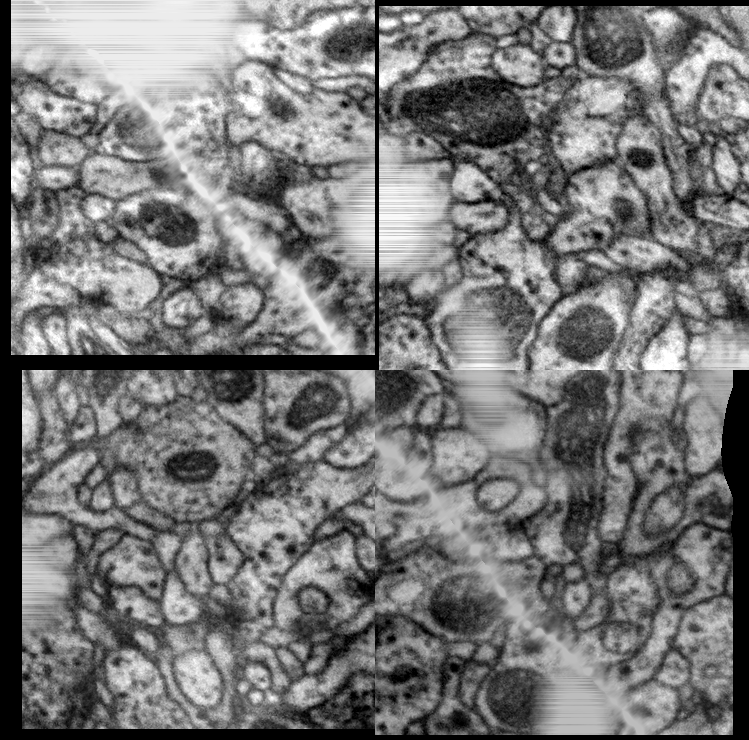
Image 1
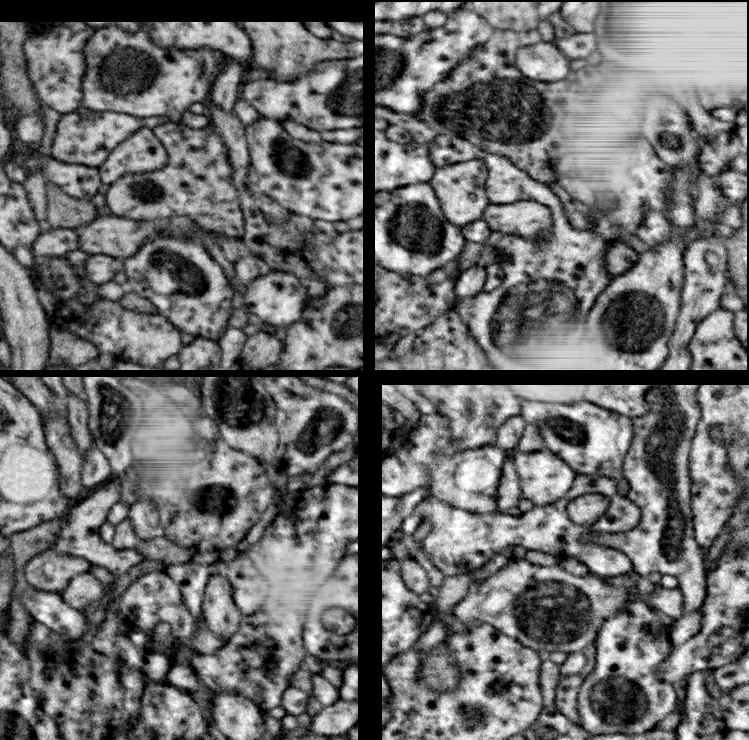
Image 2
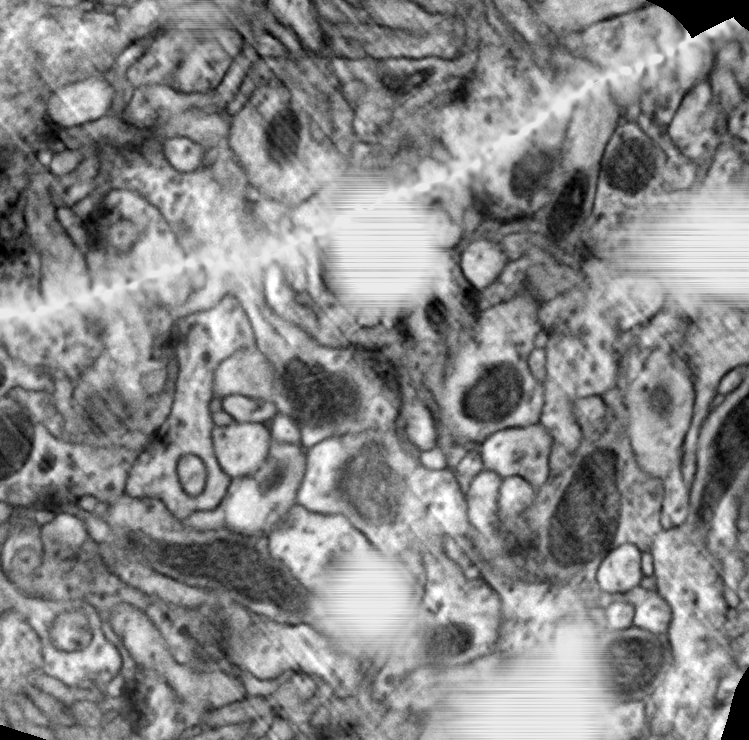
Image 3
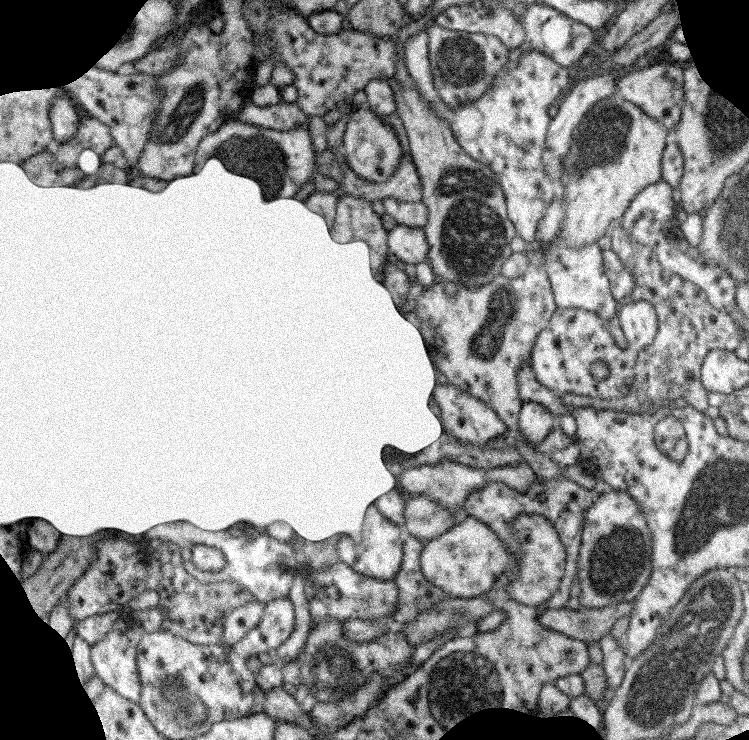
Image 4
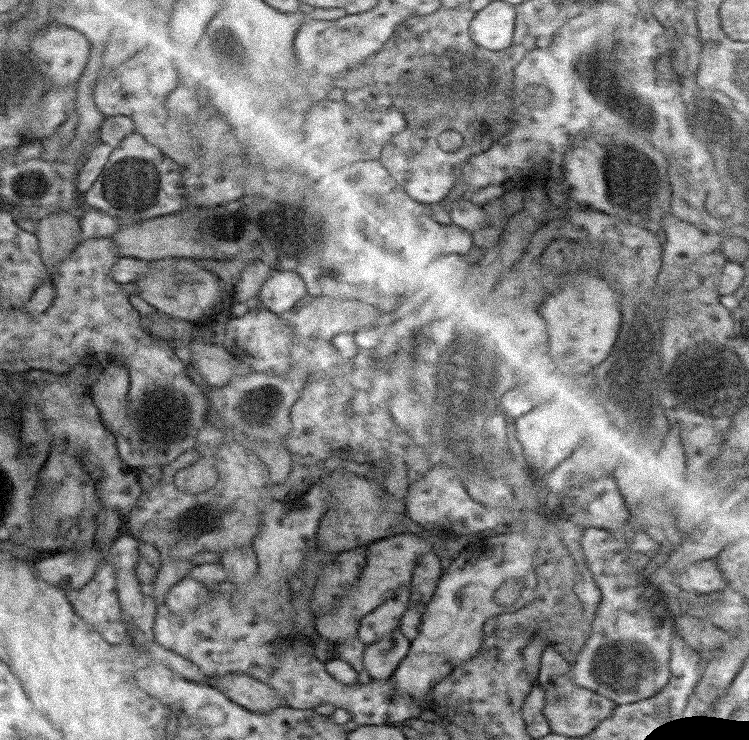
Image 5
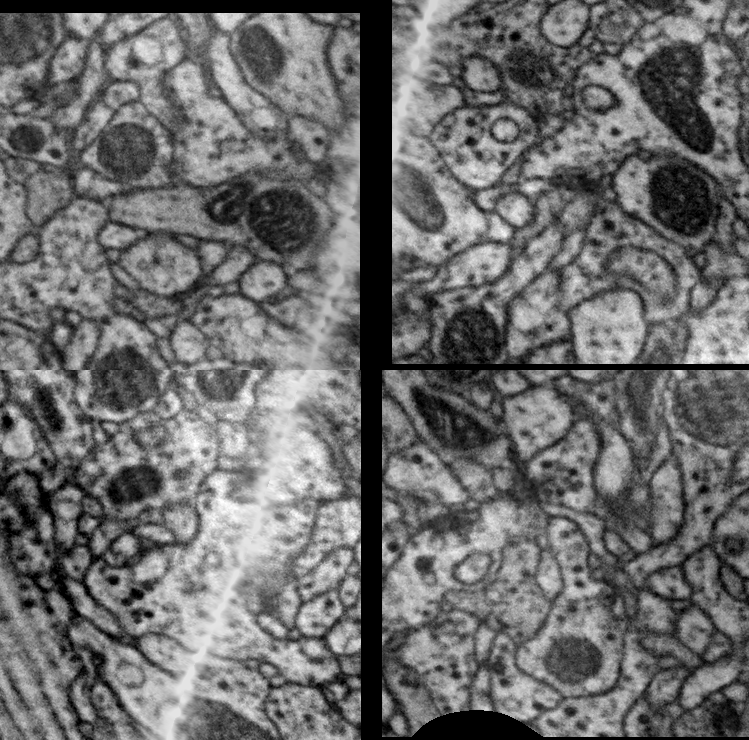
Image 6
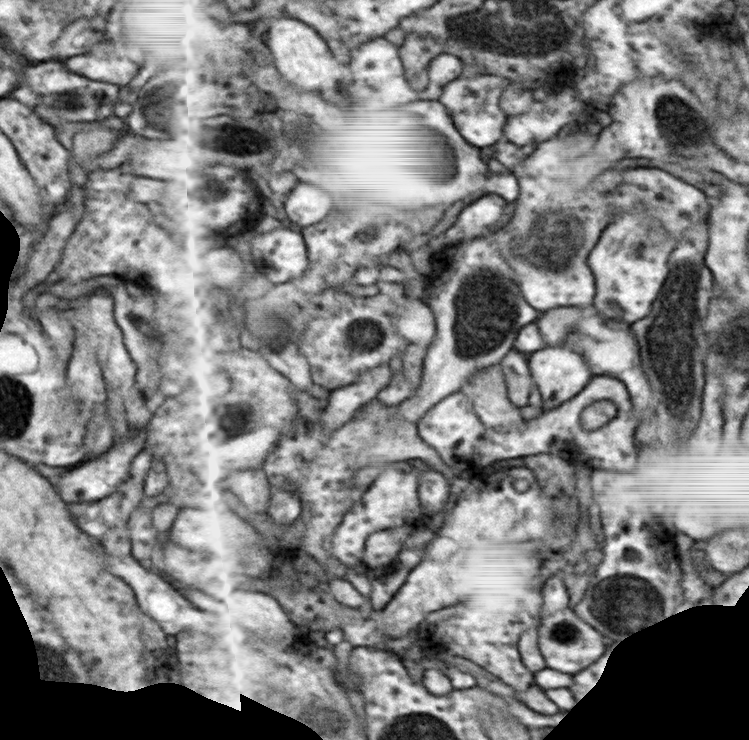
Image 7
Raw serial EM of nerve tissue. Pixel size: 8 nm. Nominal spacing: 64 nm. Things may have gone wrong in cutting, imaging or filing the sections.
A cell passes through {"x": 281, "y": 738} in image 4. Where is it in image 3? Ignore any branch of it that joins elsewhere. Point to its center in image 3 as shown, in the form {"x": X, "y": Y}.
{"x": 67, "y": 529}

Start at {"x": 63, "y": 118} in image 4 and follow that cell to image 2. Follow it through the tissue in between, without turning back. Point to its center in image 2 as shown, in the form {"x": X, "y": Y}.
{"x": 80, "y": 536}

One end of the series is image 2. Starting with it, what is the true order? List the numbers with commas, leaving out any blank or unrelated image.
2, 1, 3, 7, 5, 6, 4

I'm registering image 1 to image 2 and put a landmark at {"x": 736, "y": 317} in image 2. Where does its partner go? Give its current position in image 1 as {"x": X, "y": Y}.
{"x": 689, "y": 338}

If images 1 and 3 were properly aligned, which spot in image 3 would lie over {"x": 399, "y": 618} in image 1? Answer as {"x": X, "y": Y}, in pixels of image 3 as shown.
{"x": 105, "y": 343}

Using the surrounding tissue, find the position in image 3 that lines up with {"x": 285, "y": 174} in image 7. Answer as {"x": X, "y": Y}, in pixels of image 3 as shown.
{"x": 516, "y": 251}

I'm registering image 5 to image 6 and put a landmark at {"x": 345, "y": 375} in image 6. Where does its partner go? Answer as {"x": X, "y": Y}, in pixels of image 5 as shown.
{"x": 377, "y": 412}

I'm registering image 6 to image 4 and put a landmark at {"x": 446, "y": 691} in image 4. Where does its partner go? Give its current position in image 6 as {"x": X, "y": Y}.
{"x": 705, "y": 421}

